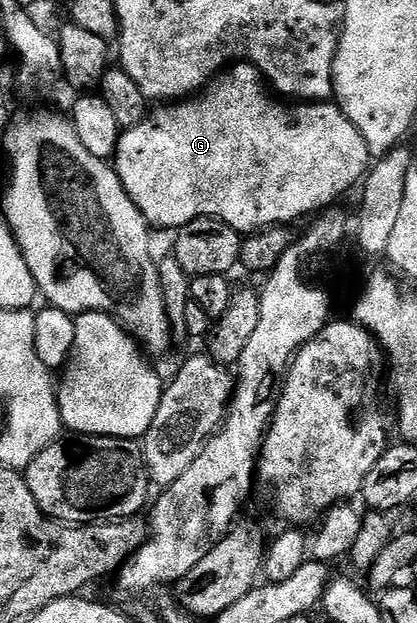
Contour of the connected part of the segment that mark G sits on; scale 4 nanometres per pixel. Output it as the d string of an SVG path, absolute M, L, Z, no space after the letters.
M238 61L228 69L222 70L204 88L203 93L196 97L186 98L184 101L173 101L168 105L158 107L161 108L158 111L156 108L152 113L146 115L145 120L139 125L122 130L115 156L115 170L117 176L123 181L123 189L127 189L131 201L135 201L139 213L143 213L143 217L153 229L157 229L157 227L180 229L197 219L218 219L242 233L256 233L262 229L276 228L278 225L293 225L296 219L301 219L304 215L312 216L314 213L328 208L332 204L329 202L336 195L351 190L356 183L358 186L364 180L371 166L367 141L363 141L359 129L355 129L355 125L351 125L351 121L342 113L340 107L329 101L305 101L300 105L290 105L271 94L261 72L251 63Z

